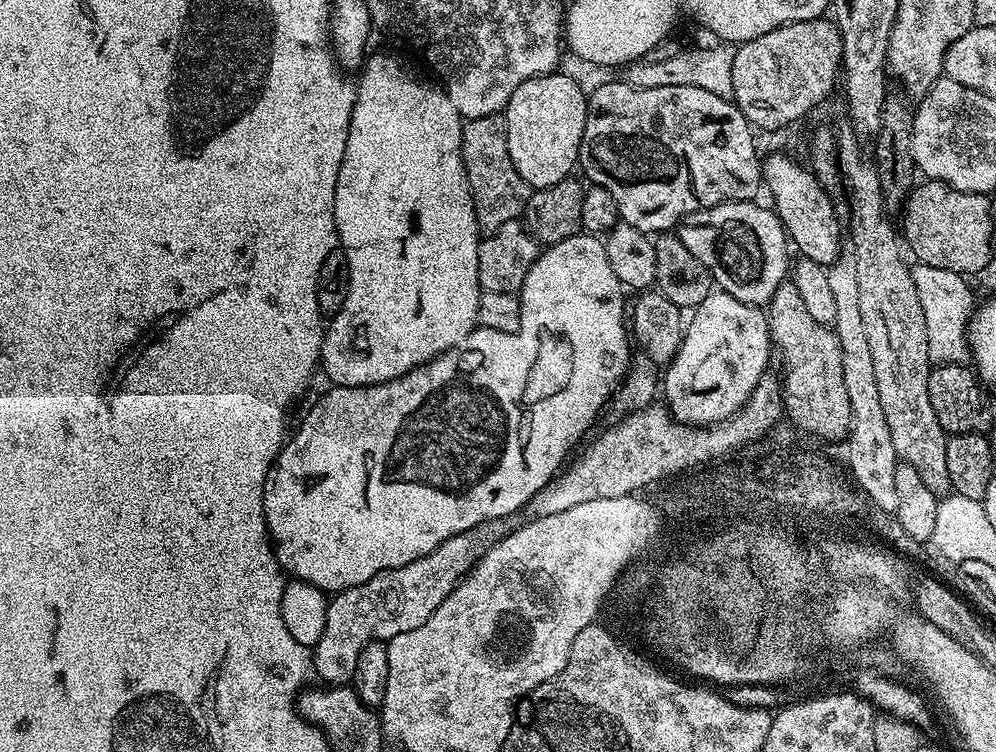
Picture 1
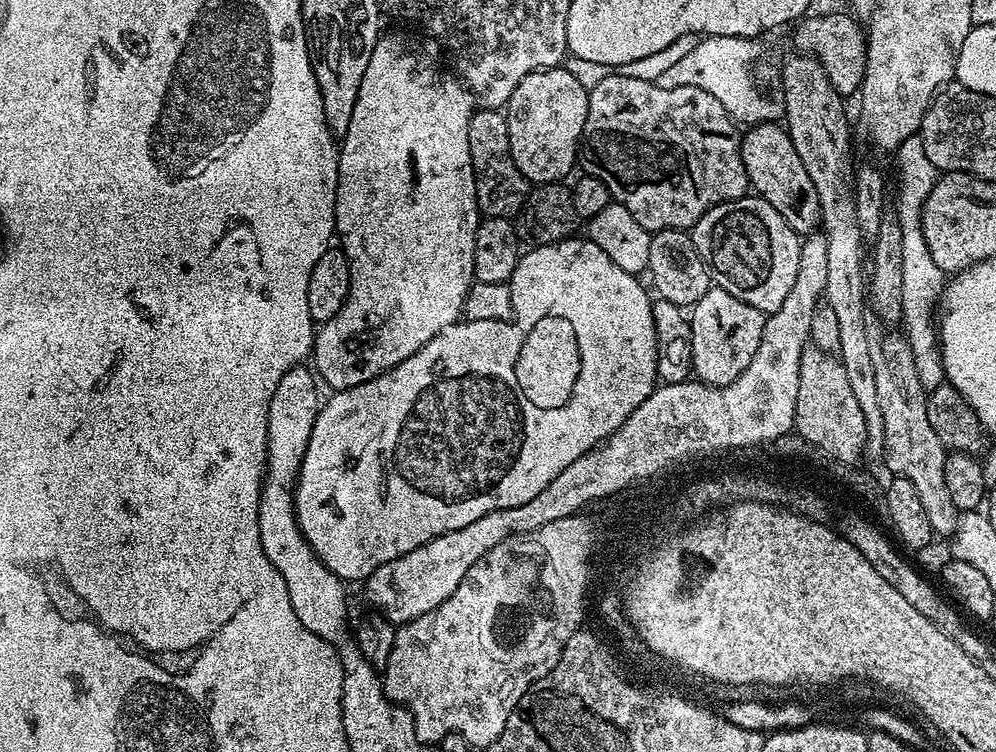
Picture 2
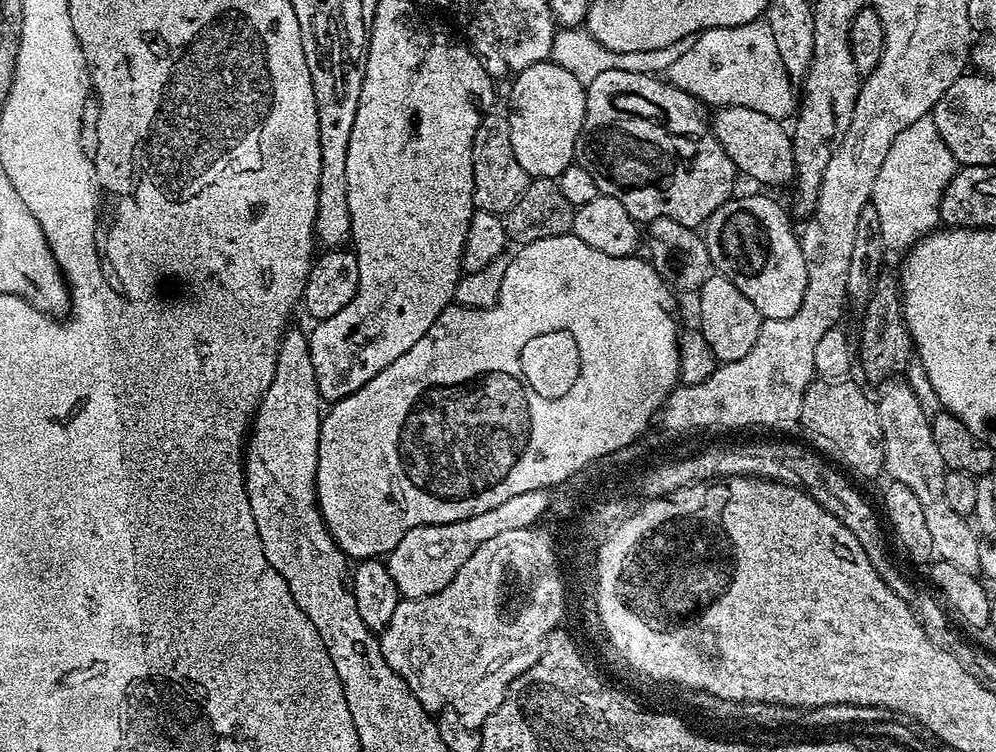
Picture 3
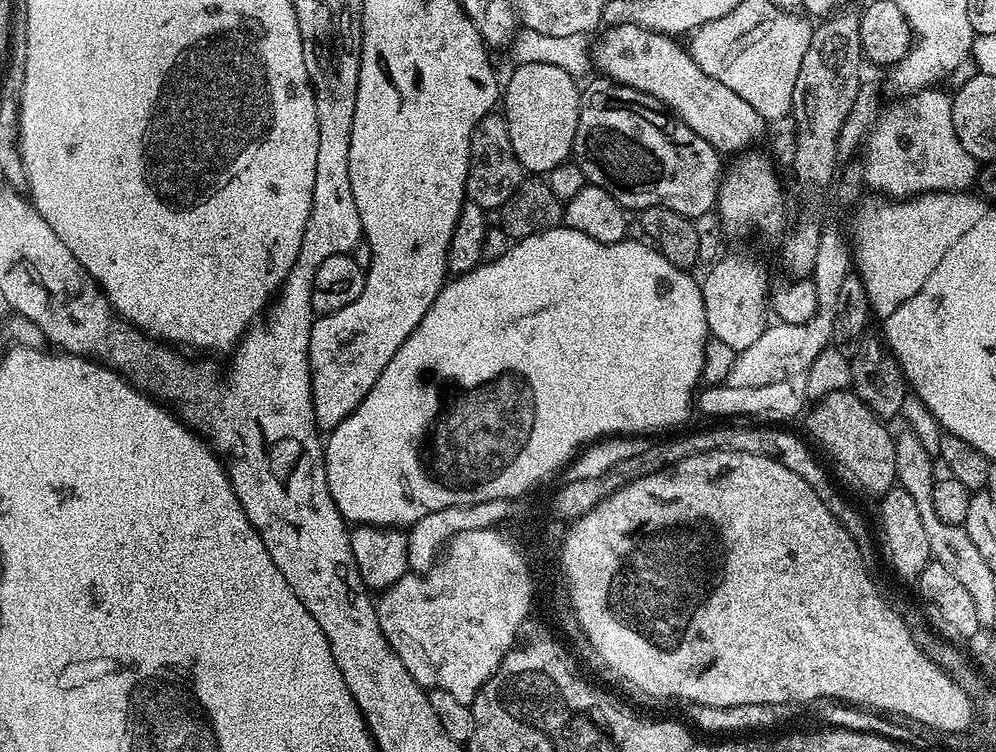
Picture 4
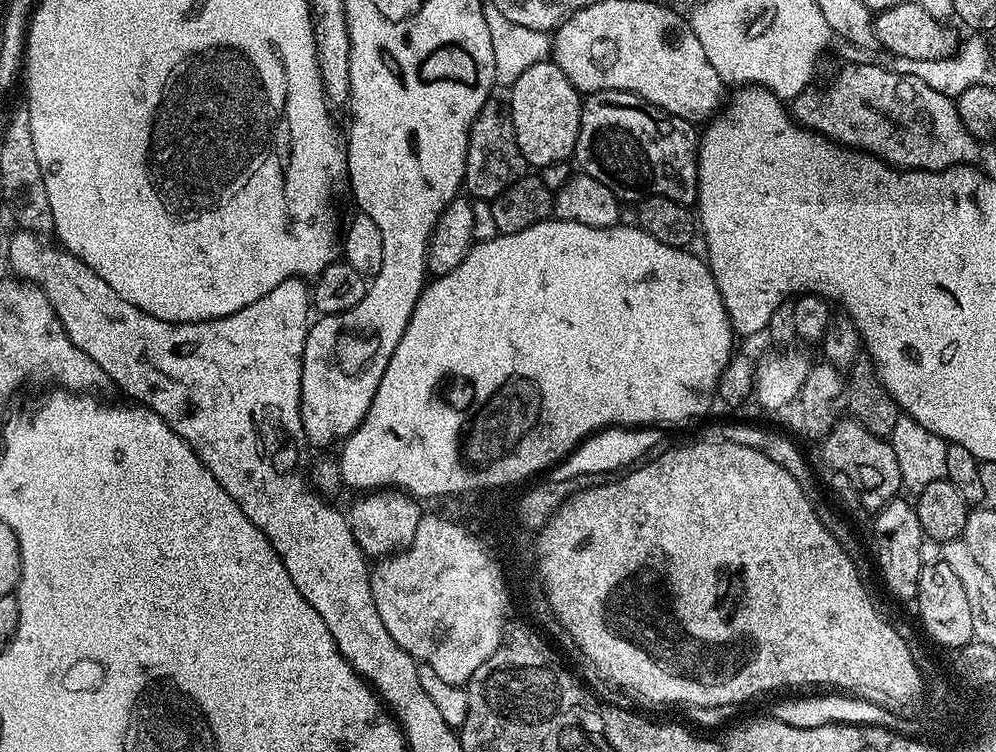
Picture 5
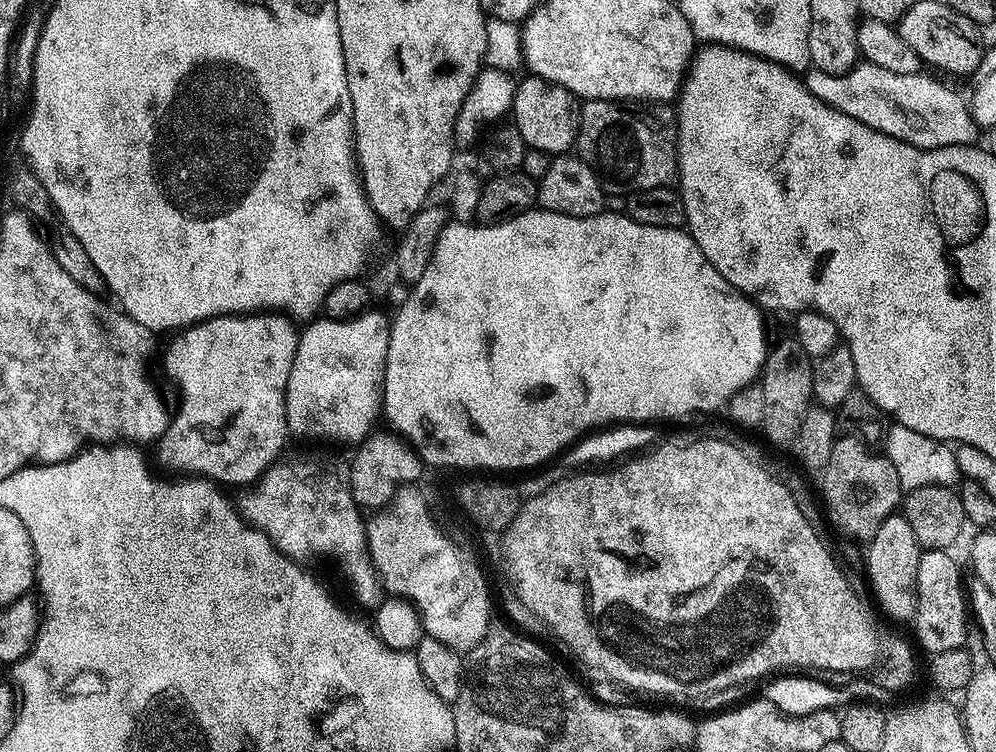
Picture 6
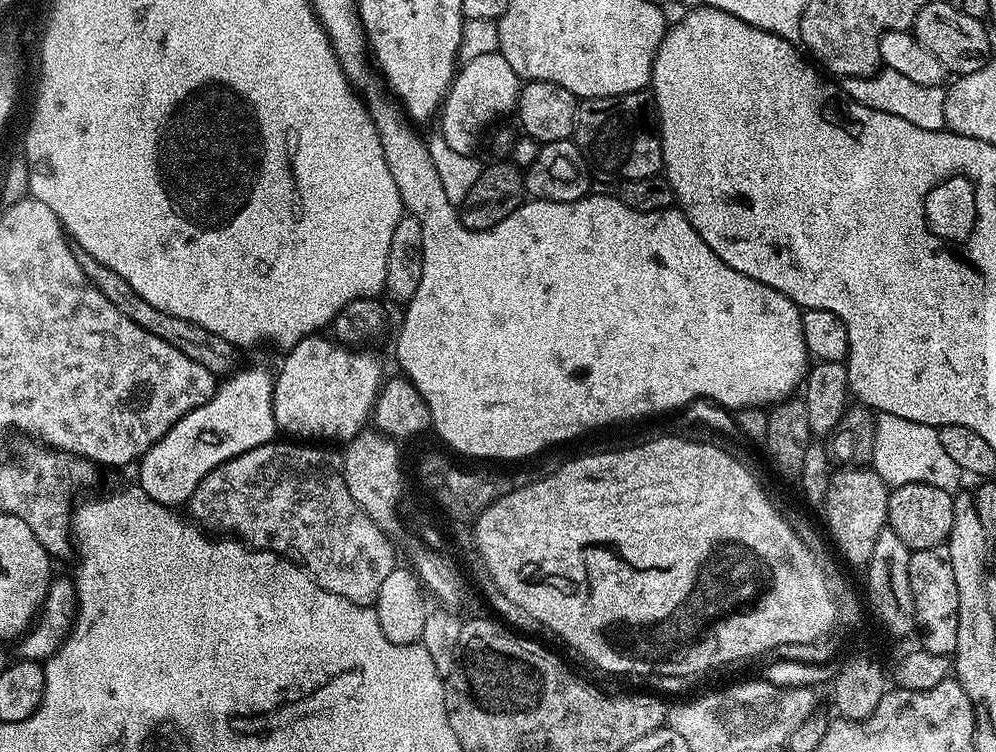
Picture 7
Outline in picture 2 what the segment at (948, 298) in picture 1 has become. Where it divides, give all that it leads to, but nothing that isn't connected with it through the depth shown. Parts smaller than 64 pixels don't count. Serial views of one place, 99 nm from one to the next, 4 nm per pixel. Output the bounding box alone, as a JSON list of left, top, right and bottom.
[894,135,946,393]

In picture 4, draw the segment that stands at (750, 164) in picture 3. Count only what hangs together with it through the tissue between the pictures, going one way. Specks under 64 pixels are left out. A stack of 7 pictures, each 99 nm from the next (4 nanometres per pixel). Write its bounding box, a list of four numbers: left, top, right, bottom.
[592,24,766,154]

